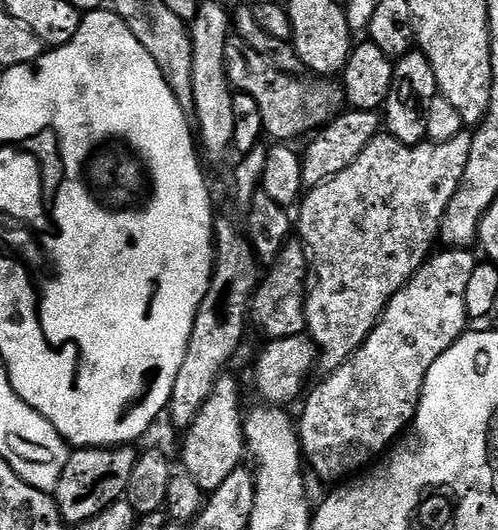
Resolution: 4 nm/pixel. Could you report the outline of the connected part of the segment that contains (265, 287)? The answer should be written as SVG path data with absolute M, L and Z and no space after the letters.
M287 243L276 255L274 261L269 262L267 271L261 278L260 284L254 290L252 298L252 317L258 320L258 325L262 328L263 338L273 339L276 337L297 337L306 328L306 294L308 292L308 262L306 252L302 250L301 244Z

